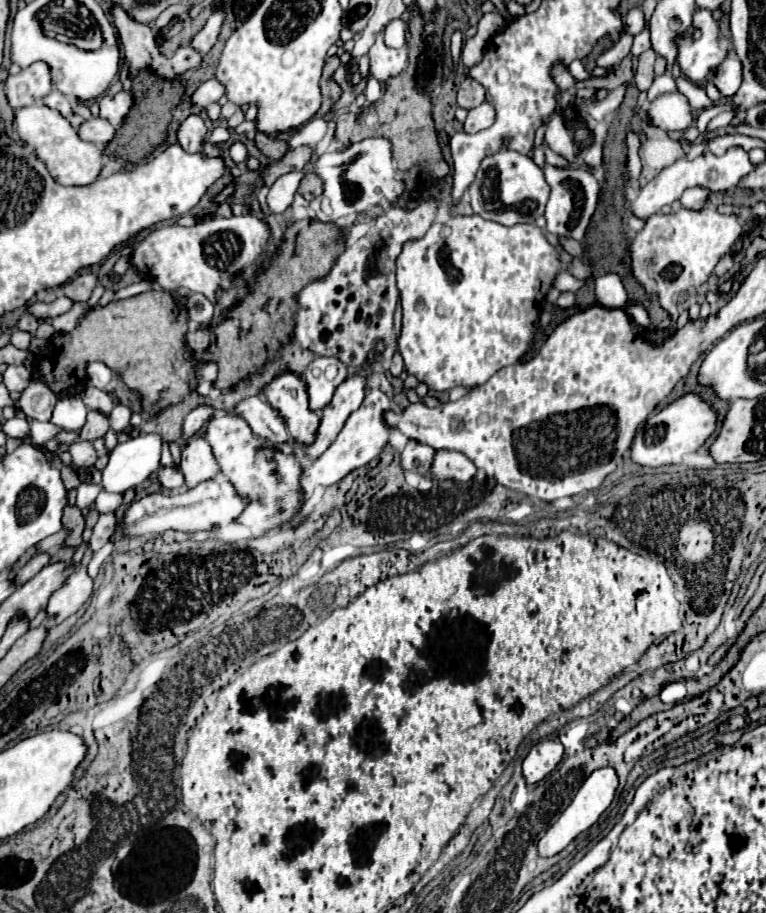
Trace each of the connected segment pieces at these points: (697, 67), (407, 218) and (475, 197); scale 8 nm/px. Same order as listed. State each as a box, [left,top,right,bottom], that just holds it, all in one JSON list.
[[676,10,726,84],[292,200,436,368],[470,150,550,226]]

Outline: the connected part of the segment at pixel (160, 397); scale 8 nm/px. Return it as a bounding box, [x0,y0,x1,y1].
[54,290,196,416]

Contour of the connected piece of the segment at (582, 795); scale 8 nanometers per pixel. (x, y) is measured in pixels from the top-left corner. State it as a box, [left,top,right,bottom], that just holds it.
[538,768,618,856]

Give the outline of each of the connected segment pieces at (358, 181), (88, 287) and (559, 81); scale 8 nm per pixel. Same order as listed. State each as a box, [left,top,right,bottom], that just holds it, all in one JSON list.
[[312,138,404,222],[62,272,96,302],[552,62,575,91]]

